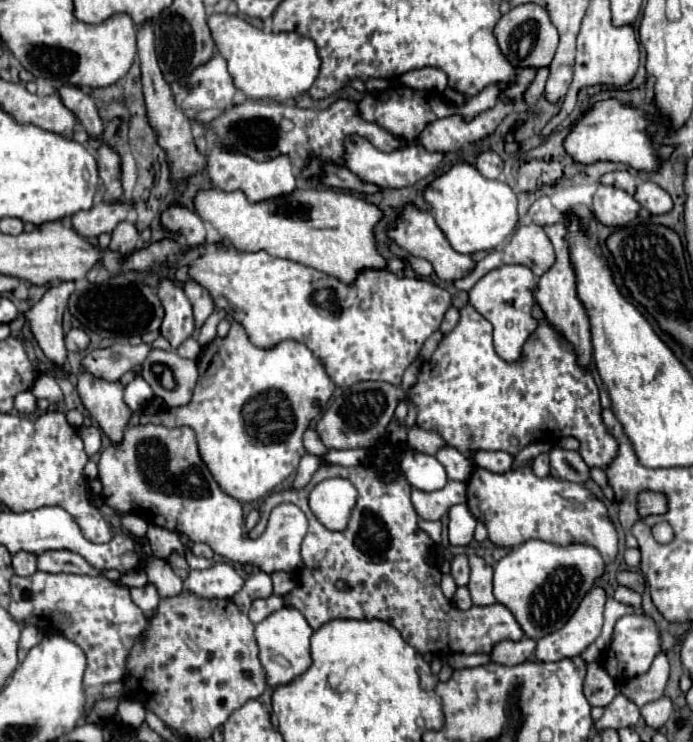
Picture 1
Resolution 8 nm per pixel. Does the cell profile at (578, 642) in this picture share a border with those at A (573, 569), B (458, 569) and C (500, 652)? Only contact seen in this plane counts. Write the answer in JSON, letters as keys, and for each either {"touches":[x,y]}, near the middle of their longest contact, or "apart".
{"A":{"touches":[570,616]},"B":"apart","C":{"touches":[534,649]}}

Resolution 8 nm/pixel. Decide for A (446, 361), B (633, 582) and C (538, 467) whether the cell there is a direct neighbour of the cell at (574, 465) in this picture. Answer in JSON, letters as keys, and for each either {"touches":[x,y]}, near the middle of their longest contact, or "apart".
{"A":{"touches":[583,459]},"B":"apart","C":{"touches":[549,461]}}

